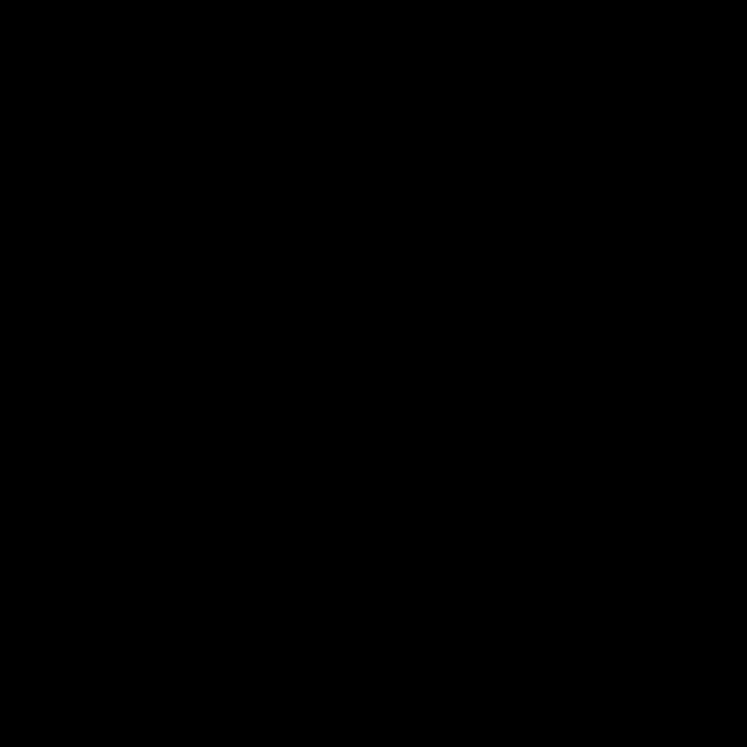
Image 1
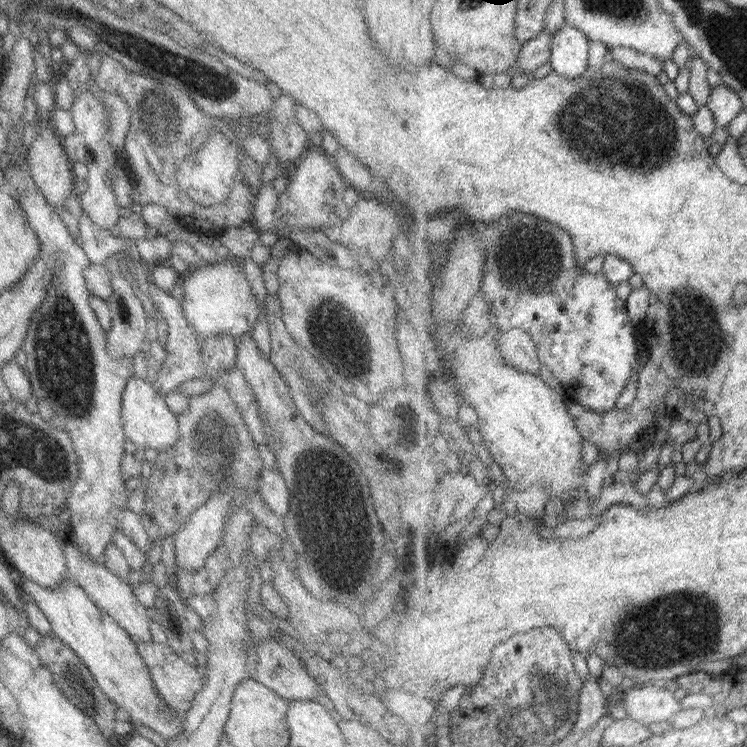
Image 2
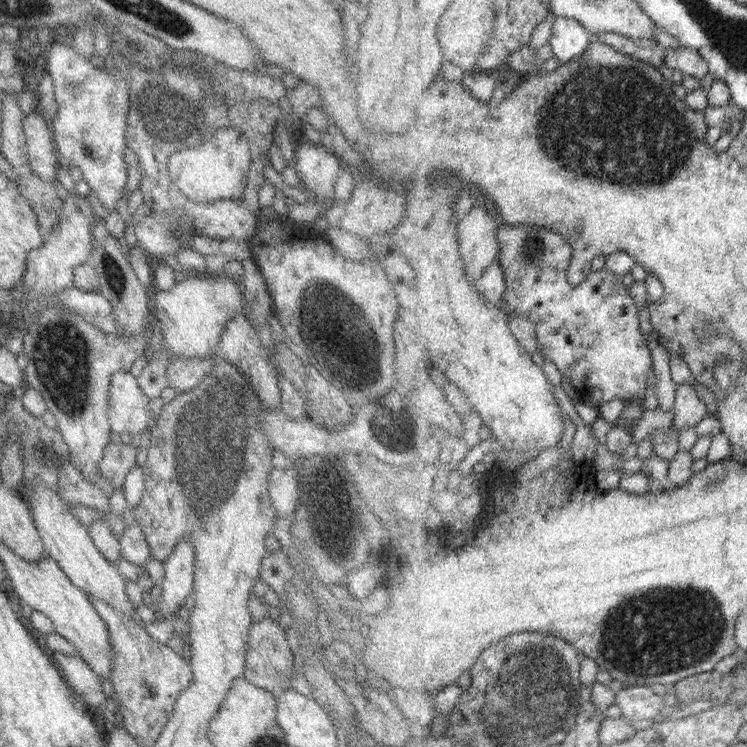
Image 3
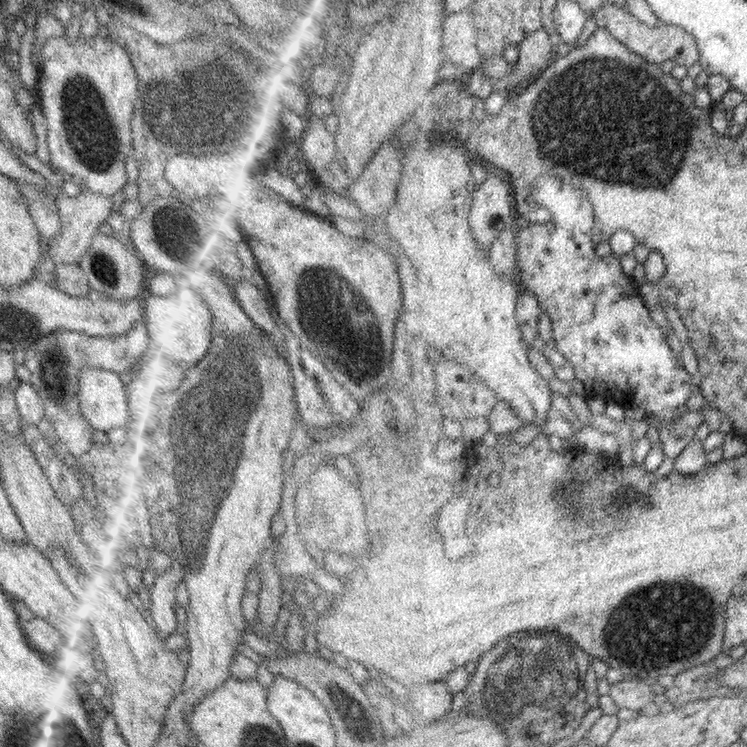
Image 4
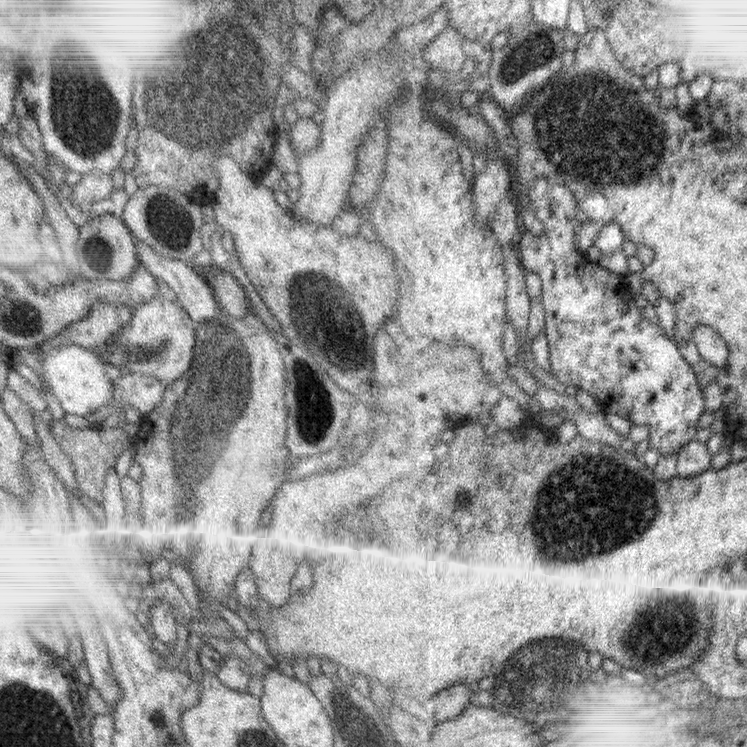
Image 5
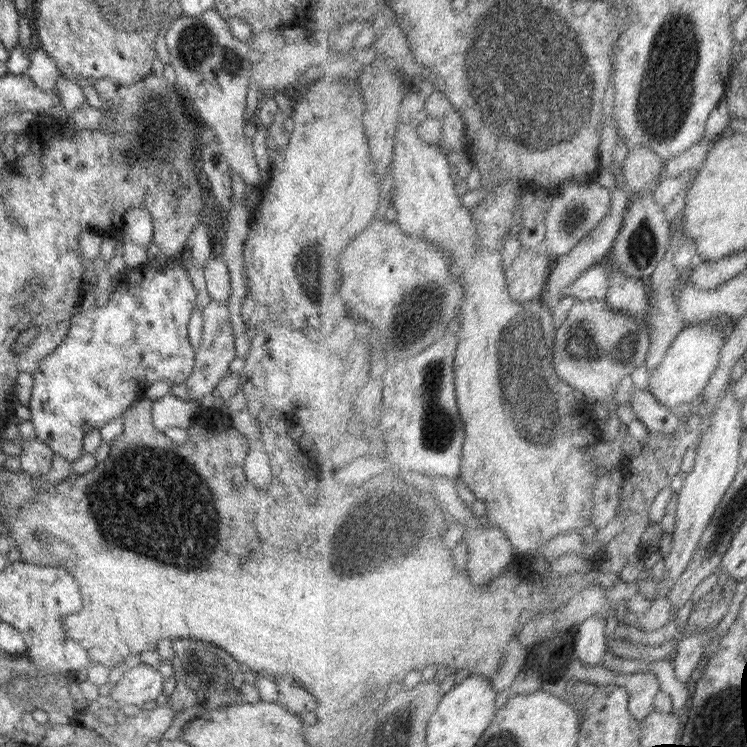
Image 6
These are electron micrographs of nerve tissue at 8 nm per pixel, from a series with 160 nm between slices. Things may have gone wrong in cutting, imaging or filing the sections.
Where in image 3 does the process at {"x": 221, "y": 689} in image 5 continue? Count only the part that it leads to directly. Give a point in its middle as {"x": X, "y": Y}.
{"x": 244, "y": 729}

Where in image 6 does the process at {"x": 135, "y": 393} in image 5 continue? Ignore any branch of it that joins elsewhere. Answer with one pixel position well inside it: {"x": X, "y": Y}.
{"x": 659, "y": 419}

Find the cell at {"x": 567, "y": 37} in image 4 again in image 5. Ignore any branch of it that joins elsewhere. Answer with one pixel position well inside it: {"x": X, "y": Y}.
{"x": 552, "y": 4}

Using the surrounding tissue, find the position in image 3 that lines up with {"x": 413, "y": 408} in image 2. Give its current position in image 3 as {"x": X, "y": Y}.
{"x": 413, "y": 408}

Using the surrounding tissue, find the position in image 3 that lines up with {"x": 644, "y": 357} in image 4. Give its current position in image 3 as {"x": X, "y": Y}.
{"x": 642, "y": 363}

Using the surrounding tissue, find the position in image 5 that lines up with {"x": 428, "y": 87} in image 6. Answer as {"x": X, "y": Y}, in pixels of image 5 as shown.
{"x": 312, "y": 87}

